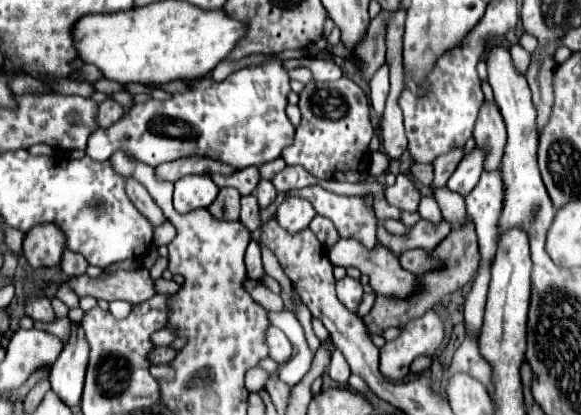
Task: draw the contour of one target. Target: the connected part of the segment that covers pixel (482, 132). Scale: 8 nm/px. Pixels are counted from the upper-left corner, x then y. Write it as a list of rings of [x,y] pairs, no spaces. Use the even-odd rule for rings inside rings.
[[[487,100],[483,102],[473,136],[475,136],[477,146],[487,150],[485,170],[499,168],[503,148],[505,148],[505,142],[507,142],[507,134],[505,134],[503,116],[499,114],[499,108],[497,108],[495,102],[487,102]]]

